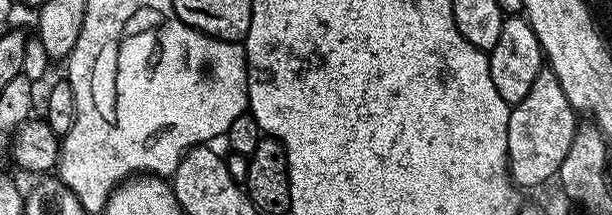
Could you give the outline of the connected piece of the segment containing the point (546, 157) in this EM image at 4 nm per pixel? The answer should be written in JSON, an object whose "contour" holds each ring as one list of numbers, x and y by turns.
{"contour":[[549,70,536,74,524,102,513,105,508,118,508,154,510,179,519,189,534,188,545,180,553,181,560,170,560,162,572,147,572,138,578,125,576,109,568,102,560,78]]}

